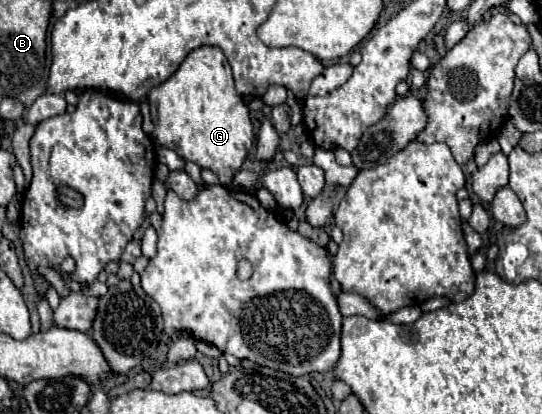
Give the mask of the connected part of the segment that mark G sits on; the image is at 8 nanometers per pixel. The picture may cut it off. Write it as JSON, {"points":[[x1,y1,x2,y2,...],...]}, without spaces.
{"points":[[212,45,194,49,168,81,148,93,148,103,154,139,186,161,202,169,212,169,218,173,220,183,230,187,234,173,240,169,254,143,254,128,248,105,234,89,232,69,222,49]]}

